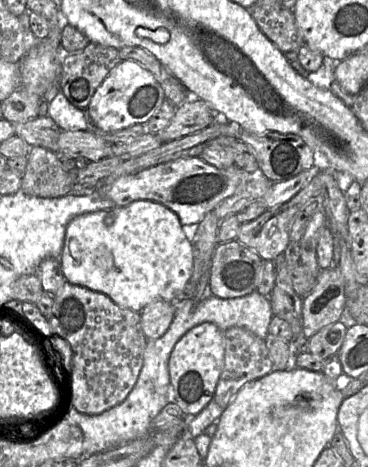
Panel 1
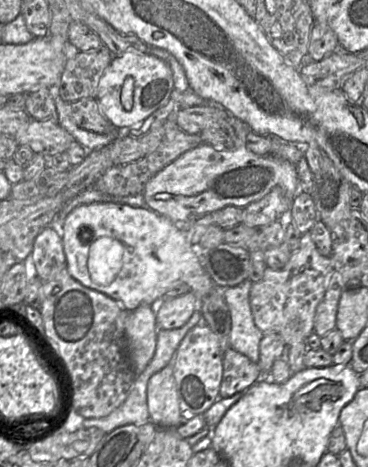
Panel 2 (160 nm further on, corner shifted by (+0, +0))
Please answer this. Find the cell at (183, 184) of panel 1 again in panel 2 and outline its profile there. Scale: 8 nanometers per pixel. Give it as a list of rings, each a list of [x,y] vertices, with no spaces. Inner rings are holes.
[[[236,135],[236,147],[232,150],[216,150],[207,143],[201,143],[183,153],[151,178],[142,194],[149,209],[175,224],[182,224],[189,217],[213,213],[229,205],[244,208],[249,203],[262,199],[275,186],[282,187],[288,196],[294,197],[299,192],[296,165],[276,156],[255,154],[246,147],[245,141],[241,141]]]

